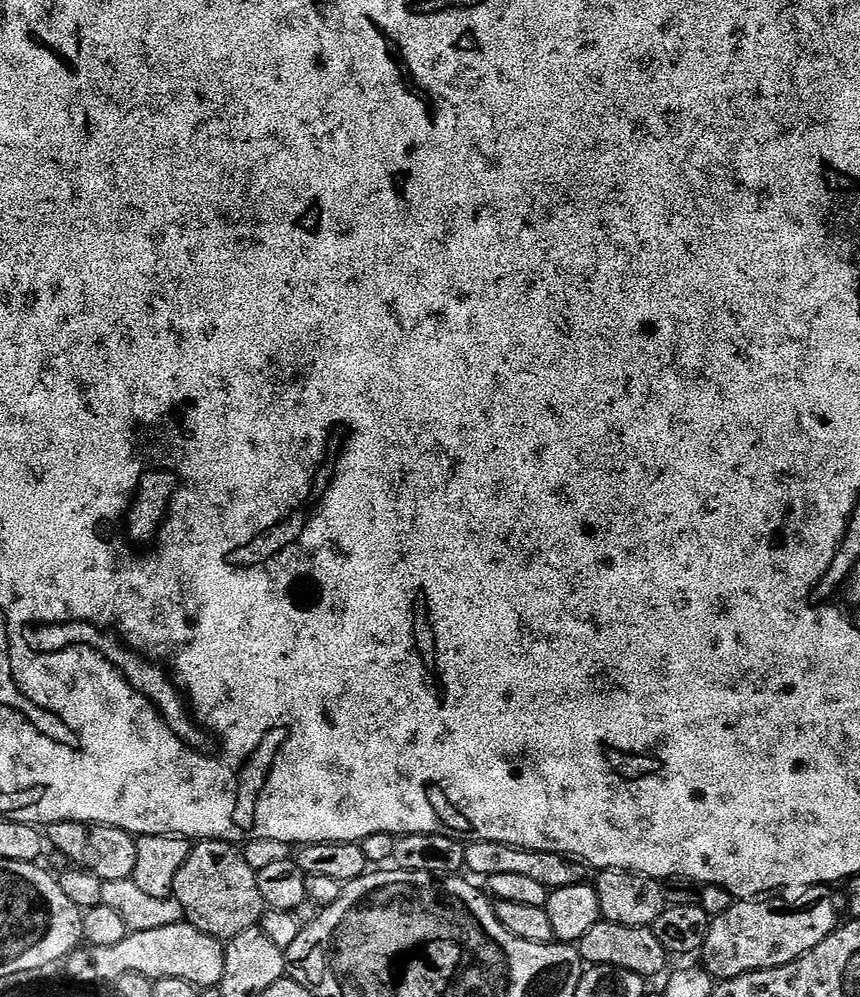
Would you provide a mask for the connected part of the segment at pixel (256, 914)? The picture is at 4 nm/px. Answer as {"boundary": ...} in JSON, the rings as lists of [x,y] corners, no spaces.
{"boundary":[[[201,840],[189,851],[182,870],[174,878],[171,895],[182,904],[184,920],[215,940],[233,940],[242,930],[261,923],[266,905],[258,890],[257,871],[250,866],[243,851],[226,840]]]}

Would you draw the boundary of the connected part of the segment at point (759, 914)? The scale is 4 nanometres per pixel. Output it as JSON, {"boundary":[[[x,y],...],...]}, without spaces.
{"boundary":[[[828,886],[805,887],[796,904],[788,900],[772,900],[776,898],[737,899],[730,910],[711,917],[712,925],[702,949],[703,967],[721,981],[794,962],[840,927],[842,904],[836,901],[832,891]]]}

